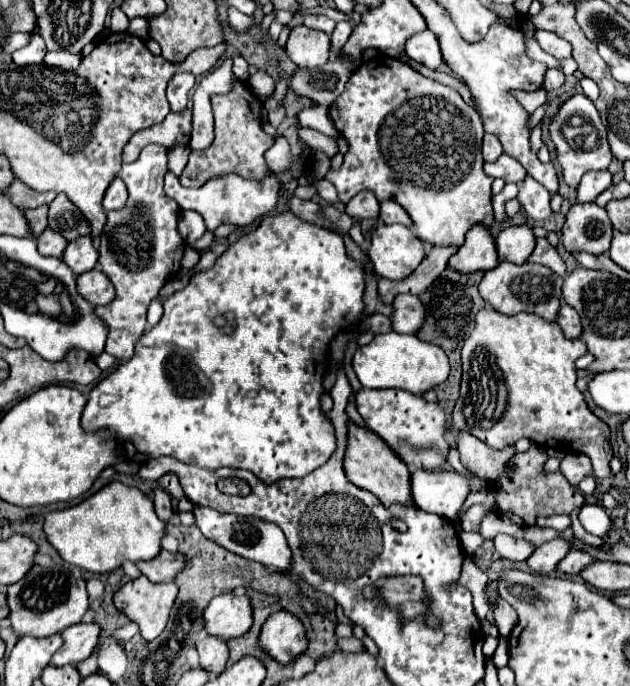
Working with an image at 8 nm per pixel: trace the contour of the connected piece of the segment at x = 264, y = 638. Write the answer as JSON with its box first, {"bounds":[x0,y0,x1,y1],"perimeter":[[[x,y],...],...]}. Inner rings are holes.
{"bounds":[259,609,307,663],"perimeter":[[[281,609],[269,615],[265,621],[261,635],[259,635],[259,645],[279,663],[289,663],[297,655],[305,653],[307,649],[307,635],[305,627],[297,615]]]}

